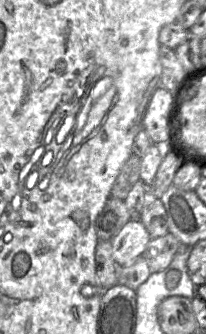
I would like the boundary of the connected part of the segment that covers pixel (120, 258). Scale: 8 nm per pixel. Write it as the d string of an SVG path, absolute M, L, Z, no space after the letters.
M131 219L110 240L112 258L117 267L131 265L142 256L151 237L139 219Z

